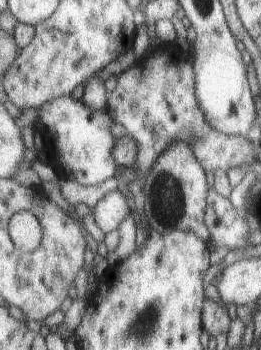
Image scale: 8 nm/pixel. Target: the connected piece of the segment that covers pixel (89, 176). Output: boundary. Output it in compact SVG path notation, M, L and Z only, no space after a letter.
M72 95L57 97L40 108L39 117L47 117L49 127L55 131L57 149L61 155L61 165L69 173L69 178L81 181L85 185L99 185L119 173L119 161L115 149L119 138L111 131L117 119L107 109L95 109L84 99L75 99Z

